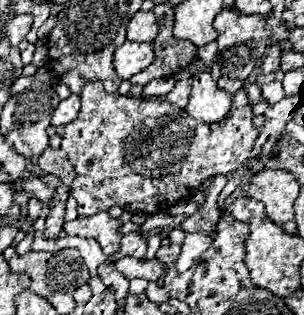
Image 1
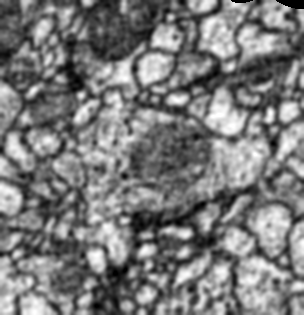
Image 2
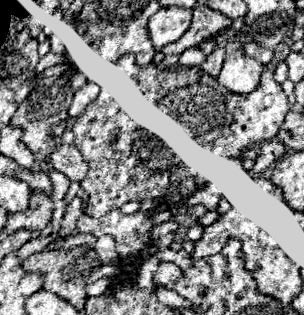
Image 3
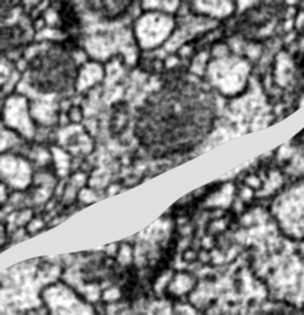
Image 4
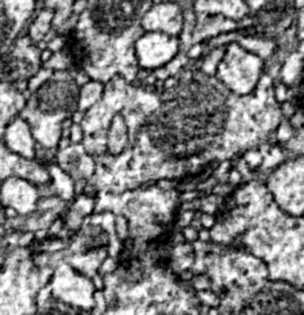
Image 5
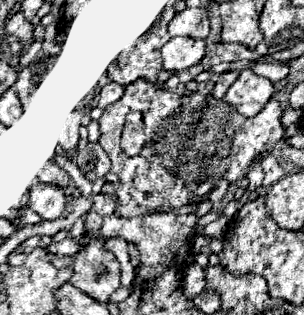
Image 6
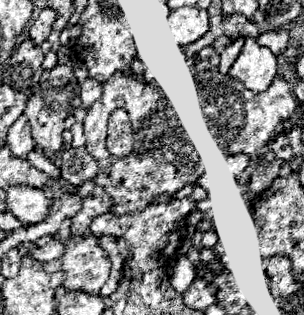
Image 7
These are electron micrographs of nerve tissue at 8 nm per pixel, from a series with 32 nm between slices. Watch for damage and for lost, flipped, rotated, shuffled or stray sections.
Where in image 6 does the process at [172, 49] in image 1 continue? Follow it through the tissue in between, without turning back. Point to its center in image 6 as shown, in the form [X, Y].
[218, 53]

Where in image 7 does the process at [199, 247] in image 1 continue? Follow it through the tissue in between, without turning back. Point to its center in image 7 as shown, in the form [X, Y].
[282, 220]

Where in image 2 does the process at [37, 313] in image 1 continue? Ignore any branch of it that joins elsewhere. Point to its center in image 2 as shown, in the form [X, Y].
[40, 314]

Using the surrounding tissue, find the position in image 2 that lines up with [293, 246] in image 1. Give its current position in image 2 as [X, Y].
[284, 280]

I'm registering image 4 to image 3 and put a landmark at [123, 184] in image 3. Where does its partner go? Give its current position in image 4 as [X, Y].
[126, 160]

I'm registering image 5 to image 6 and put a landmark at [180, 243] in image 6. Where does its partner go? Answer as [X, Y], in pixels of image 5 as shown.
[169, 216]

